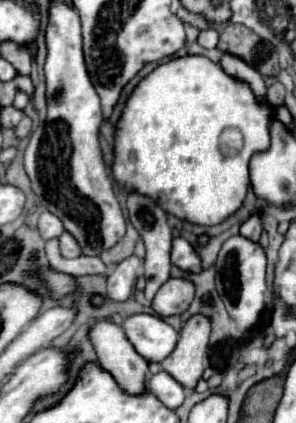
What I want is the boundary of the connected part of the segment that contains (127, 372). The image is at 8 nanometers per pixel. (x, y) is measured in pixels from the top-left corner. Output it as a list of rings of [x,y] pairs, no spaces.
[[[99,321],[91,331],[99,365],[127,395],[143,395],[149,383],[149,363],[133,349],[123,329],[113,321]]]

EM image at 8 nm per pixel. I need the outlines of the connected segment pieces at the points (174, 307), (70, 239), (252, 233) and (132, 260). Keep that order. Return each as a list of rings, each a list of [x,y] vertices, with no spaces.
[[[169,279],[153,297],[151,307],[161,317],[181,315],[191,305],[193,295],[195,287],[187,279]]]
[[[63,231],[61,237],[59,237],[59,241],[61,241],[61,255],[63,255],[63,257],[71,259],[71,257],[79,257],[79,255],[81,255],[81,247],[79,247],[77,239],[75,239],[71,233]]]
[[[257,215],[249,217],[249,219],[241,225],[241,235],[247,237],[247,239],[251,239],[251,241],[259,241],[261,231],[263,231],[263,229],[261,229],[261,219],[259,219]]]
[[[135,255],[117,263],[113,271],[107,275],[107,299],[127,301],[133,295],[139,273],[141,273],[141,261]]]

